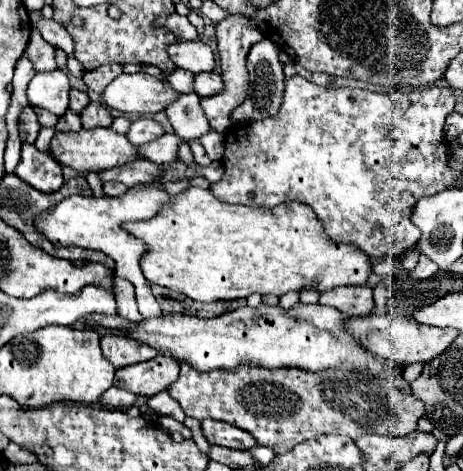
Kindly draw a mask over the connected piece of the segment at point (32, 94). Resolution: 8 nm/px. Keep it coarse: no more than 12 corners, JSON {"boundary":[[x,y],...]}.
{"boundary":[[60,69],[36,73],[26,95],[32,107],[62,117],[68,77]]}

